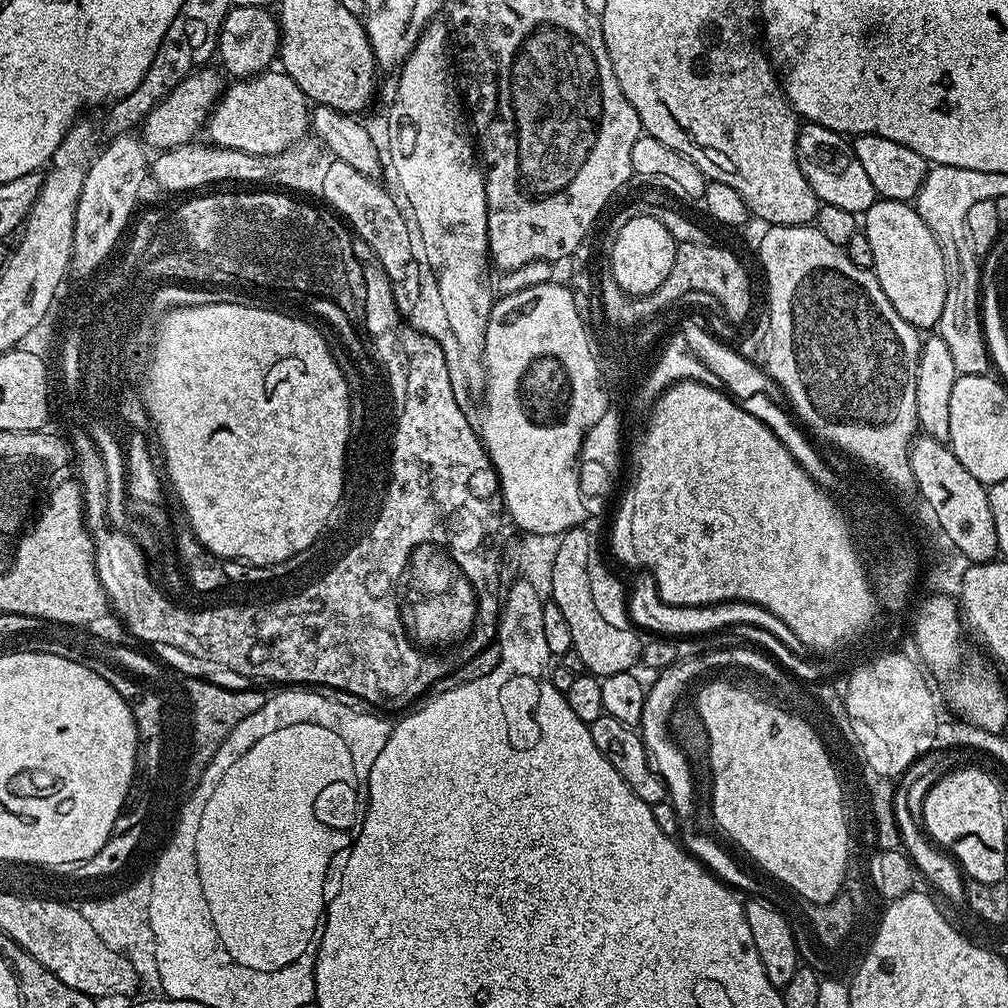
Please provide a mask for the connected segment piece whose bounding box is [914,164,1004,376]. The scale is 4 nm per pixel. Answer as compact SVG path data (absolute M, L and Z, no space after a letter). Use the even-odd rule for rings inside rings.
M938 164L929 167L914 201L916 213L922 218L922 222L926 222L940 244L944 264L948 267L946 306L942 306L938 335L946 342L946 347L950 349L950 358L954 358L956 371L962 376L982 376L990 368L988 345L985 344L981 325L981 269L964 257L964 219L966 214L970 214L970 206L974 206L974 202L997 200L998 190L1002 190L1004 195L1004 174Z

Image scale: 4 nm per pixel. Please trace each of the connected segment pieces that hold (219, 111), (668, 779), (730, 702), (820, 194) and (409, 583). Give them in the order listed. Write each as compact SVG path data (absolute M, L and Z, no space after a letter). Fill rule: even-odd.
M265 70L237 79L223 89L206 125L213 145L244 151L246 154L274 156L287 152L310 132L310 101L283 70Z
M680 658L668 668L661 669L655 677L657 680L653 684L647 685L644 693L645 703L642 706L642 718L638 725L640 737L644 739L652 766L668 788L670 802L676 807L676 814L680 818L681 825L684 826L688 826L688 823L693 823L694 820L693 771L688 767L686 756L680 751L668 731L668 719L679 696L691 685L688 683L691 680L695 681L701 675L696 668L700 670L700 664L691 664L688 658Z
M708 682L704 689L696 692L696 710L701 715L702 723L709 732L710 766L713 770L712 795L710 797L711 819L717 824L750 859L761 864L776 880L781 880L788 888L793 888L804 900L809 900L812 906L829 904L840 895L848 874L844 871L844 820L838 819L838 789L836 776L830 772L828 756L822 752L822 746L815 744L813 732L806 730L804 723L793 714L776 707L765 707L756 703L752 696L745 696L744 692L735 692L732 688L717 687Z
M801 123L800 133L796 139L796 157L802 174L806 174L806 182L810 182L810 190L814 190L821 204L863 214L878 199L862 162L858 162L851 143L841 133L826 126Z
M437 544L416 548L402 577L400 617L413 644L440 650L443 644L463 641L476 624L476 591L456 559Z

